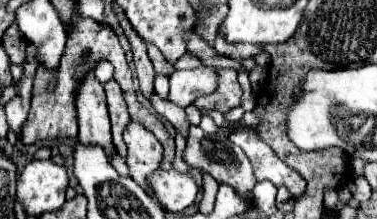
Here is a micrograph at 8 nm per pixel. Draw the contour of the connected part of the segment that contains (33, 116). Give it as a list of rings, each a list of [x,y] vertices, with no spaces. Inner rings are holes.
[[[76,17],[72,21],[72,27],[68,31],[68,45],[66,51],[60,59],[60,67],[56,69],[48,69],[44,65],[38,67],[36,71],[36,79],[34,79],[34,89],[32,89],[32,107],[30,107],[30,115],[22,127],[20,133],[20,141],[24,145],[30,143],[44,143],[44,141],[54,141],[54,139],[64,139],[64,137],[76,137],[78,135],[78,115],[76,115],[76,95],[78,89],[84,81],[84,77],[96,69],[96,65],[106,59],[114,65],[116,69],[116,81],[122,87],[124,99],[128,103],[128,113],[132,117],[132,121],[140,123],[142,127],[146,127],[148,131],[152,131],[156,135],[156,139],[162,143],[164,147],[164,163],[160,165],[162,169],[172,169],[172,161],[176,155],[176,147],[174,147],[174,137],[166,131],[164,123],[160,121],[158,115],[150,113],[138,99],[136,99],[136,91],[132,85],[132,73],[126,61],[126,51],[122,49],[118,35],[96,23],[94,19],[86,19],[86,17]],[[54,81],[54,83],[52,83]]]

